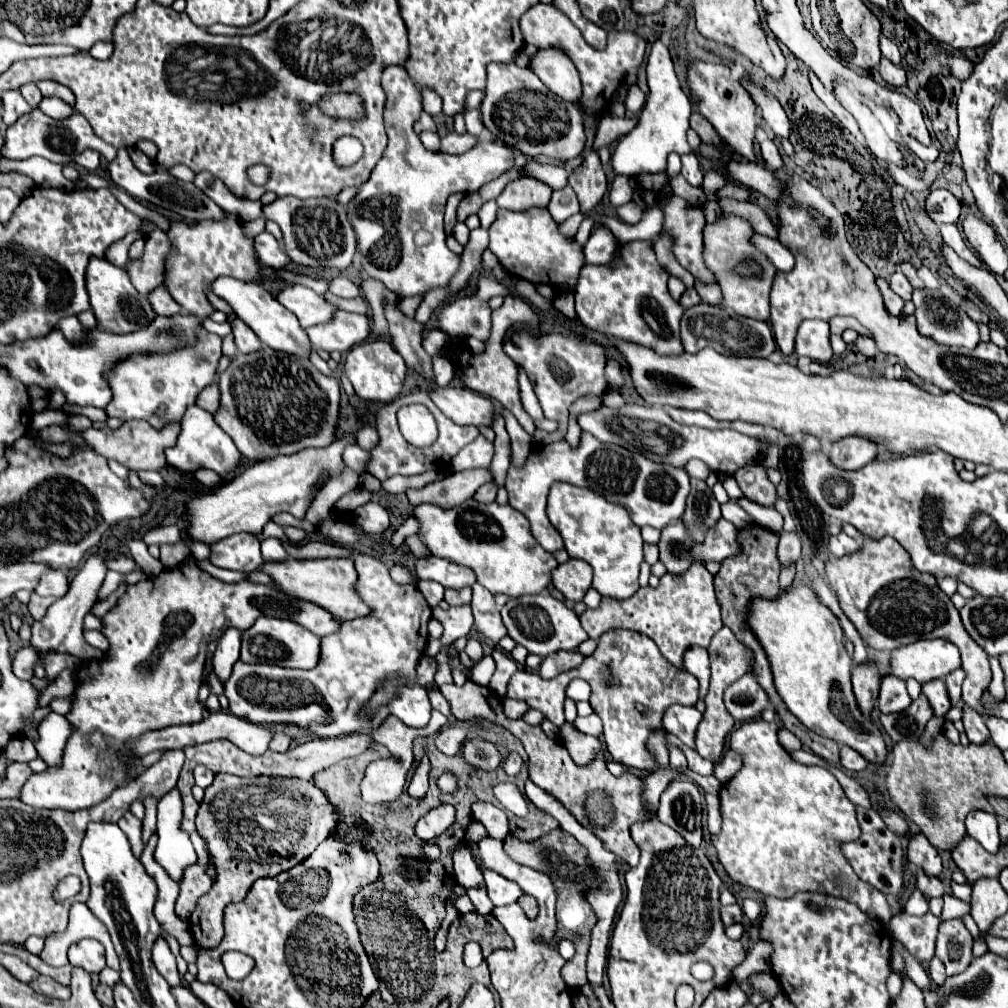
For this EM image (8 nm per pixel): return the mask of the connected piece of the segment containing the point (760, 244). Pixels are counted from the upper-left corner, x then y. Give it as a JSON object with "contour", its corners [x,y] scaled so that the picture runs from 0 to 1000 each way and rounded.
{"contour":[[[748,233],[744,237],[748,241],[748,245],[752,245],[766,261],[768,265],[772,265],[774,269],[782,269],[788,265],[788,255],[782,251],[782,247],[778,247],[778,243],[774,243],[774,239],[758,235],[758,233]]]}

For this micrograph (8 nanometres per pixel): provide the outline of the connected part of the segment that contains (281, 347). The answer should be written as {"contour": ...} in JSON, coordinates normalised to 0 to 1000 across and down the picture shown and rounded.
{"contour":[[[216,275],[210,281],[210,289],[230,303],[230,307],[234,309],[234,313],[256,332],[256,336],[262,342],[266,342],[272,348],[294,352],[298,356],[308,356],[310,340],[308,340],[304,328],[298,324],[294,313],[290,309],[286,309],[282,303],[278,303],[268,293],[268,289],[264,289],[264,285],[242,281],[242,279],[234,279],[232,275]]]}

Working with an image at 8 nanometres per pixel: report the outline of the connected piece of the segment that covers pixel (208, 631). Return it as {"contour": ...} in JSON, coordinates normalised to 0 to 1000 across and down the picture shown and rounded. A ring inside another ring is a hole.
{"contour":[[[192,559],[177,561],[175,564],[163,564],[155,572],[145,572],[133,580],[127,580],[127,586],[117,594],[117,598],[101,612],[101,630],[107,634],[109,642],[101,654],[91,654],[83,658],[75,668],[75,686],[71,693],[71,703],[65,713],[71,719],[71,729],[63,741],[63,753],[58,761],[48,761],[42,767],[34,767],[22,783],[22,795],[36,803],[63,803],[77,805],[97,799],[117,781],[123,781],[127,775],[127,765],[131,759],[139,759],[135,751],[123,751],[119,745],[125,743],[129,735],[135,735],[147,725],[157,725],[169,719],[196,717],[202,713],[200,699],[196,695],[196,684],[200,680],[200,662],[204,656],[204,646],[208,636],[218,634],[226,622],[246,624],[258,610],[290,614],[312,630],[321,632],[335,624],[335,616],[315,600],[306,600],[302,596],[290,596],[274,588],[266,580],[252,580],[246,576],[238,578],[220,578],[198,566]],[[105,745],[113,745],[113,763],[107,765],[107,757],[101,755]]]}

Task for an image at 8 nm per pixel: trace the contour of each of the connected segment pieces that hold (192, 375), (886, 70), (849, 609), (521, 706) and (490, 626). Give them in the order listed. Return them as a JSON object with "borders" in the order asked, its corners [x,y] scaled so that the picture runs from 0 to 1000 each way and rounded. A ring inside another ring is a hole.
{"borders":[[[[198,330],[198,338],[190,346],[179,346],[175,350],[155,354],[143,354],[143,352],[129,354],[129,358],[115,362],[107,370],[107,380],[111,382],[113,388],[111,400],[105,404],[107,414],[119,414],[123,418],[143,416],[149,418],[155,426],[159,426],[163,418],[181,416],[185,404],[194,400],[198,388],[208,380],[212,380],[218,354],[220,354],[220,336],[210,330]],[[159,402],[167,404],[161,416],[155,412]]],[[[875,57],[871,70],[873,70],[875,78],[885,86],[895,86],[899,82],[899,70],[891,64],[885,64],[885,61],[881,61],[879,57]]],[[[877,533],[873,537],[867,535],[857,535],[857,541],[851,549],[827,555],[827,557],[819,557],[819,572],[823,582],[829,586],[833,602],[837,606],[837,610],[847,618],[847,622],[851,624],[853,632],[857,634],[857,638],[865,644],[877,644],[877,646],[885,646],[891,644],[895,640],[905,638],[907,634],[913,632],[937,632],[940,636],[944,636],[954,650],[954,664],[958,666],[958,674],[954,680],[954,695],[958,699],[962,699],[964,703],[968,703],[976,713],[980,713],[982,709],[974,705],[974,684],[982,678],[984,668],[982,668],[982,660],[980,660],[980,650],[972,644],[972,640],[968,640],[968,636],[960,630],[960,626],[956,624],[954,616],[952,616],[952,608],[946,602],[946,598],[942,596],[940,590],[937,590],[929,578],[929,572],[921,570],[921,568],[913,568],[909,564],[905,564],[905,557],[901,553],[901,549],[895,545],[895,541],[885,535],[885,533]]],[[[503,693],[499,696],[499,703],[503,711],[515,713],[518,712],[525,701],[520,696]]],[[[474,578],[468,582],[468,586],[470,586],[470,592],[468,592],[470,620],[480,632],[494,638],[502,630],[502,620],[492,602],[492,596],[490,596],[488,588],[484,588],[484,584],[480,584]]]]}

